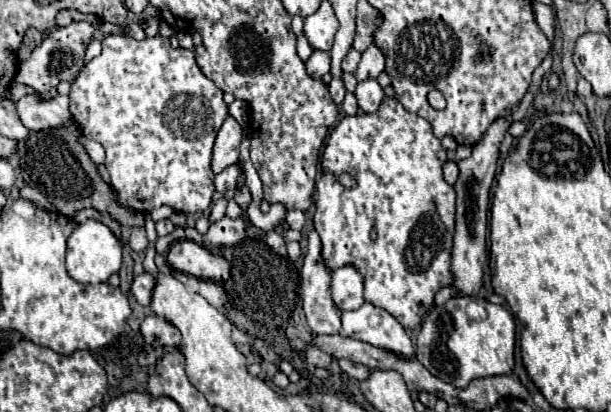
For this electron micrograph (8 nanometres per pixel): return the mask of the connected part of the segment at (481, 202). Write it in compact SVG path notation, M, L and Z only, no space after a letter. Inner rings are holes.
M501 117L495 119L489 129L485 131L483 139L473 147L471 157L459 161L459 179L453 185L457 193L457 213L455 213L455 235L453 235L453 251L451 251L451 275L453 275L453 287L455 295L477 295L483 287L483 267L487 263L487 209L489 209L489 191L491 183L495 179L497 161L499 161L499 147L503 141L503 135L509 131L513 123L513 117Z

